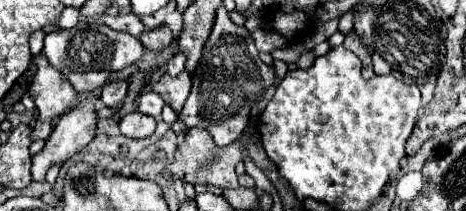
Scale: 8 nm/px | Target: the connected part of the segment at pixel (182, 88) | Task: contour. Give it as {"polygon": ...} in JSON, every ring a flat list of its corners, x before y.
{"polygon":[[187,71,179,73,177,77,171,77,171,75,163,73,159,77,159,81,151,83,151,85,153,85,153,91,157,91,163,97,163,101,179,113,187,95,189,95,189,91,191,91,191,77,189,77]]}

